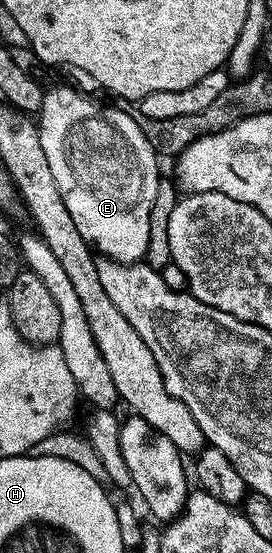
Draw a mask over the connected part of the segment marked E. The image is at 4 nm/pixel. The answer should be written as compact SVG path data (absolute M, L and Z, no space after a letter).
M54 88L45 93L42 108L36 113L36 123L40 134L40 146L44 146L44 158L48 158L48 166L52 169L52 178L56 178L56 186L62 195L64 206L68 206L68 214L72 214L72 222L76 222L76 230L80 230L80 238L84 238L87 244L99 257L114 261L115 264L137 264L143 259L148 250L149 215L157 202L160 193L158 187L158 160L159 153L148 142L142 127L126 112L118 108L101 108L94 100L89 100L82 92L74 88Z

